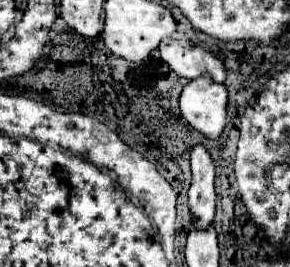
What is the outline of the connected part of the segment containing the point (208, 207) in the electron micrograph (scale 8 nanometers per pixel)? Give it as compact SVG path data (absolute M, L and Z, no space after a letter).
M205 146L191 150L191 186L189 210L199 230L207 230L215 216L215 166Z

